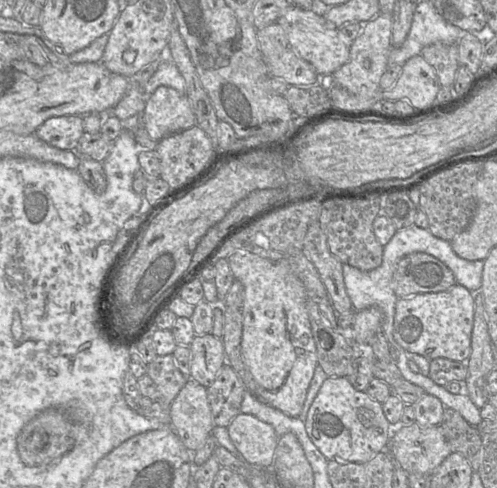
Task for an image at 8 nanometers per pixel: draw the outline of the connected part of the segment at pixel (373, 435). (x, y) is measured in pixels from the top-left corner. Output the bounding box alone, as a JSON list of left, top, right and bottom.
[306,377,396,463]

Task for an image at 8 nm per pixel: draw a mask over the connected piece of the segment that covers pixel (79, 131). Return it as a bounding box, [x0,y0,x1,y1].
[35,115,83,151]

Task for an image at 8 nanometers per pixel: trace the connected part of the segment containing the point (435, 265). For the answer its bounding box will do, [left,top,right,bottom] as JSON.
[393,252,455,298]

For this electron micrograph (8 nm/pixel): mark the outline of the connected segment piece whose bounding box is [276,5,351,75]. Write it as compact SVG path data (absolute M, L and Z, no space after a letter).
M292 5L276 22L284 29L290 49L309 62L318 75L333 74L349 60L351 45L339 37L338 29L322 15Z

